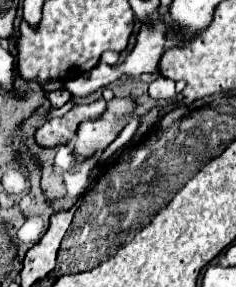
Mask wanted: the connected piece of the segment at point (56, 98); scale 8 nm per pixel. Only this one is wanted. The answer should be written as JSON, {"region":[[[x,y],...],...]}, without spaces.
{"region":[[[65,88],[55,90],[55,92],[47,92],[47,90],[45,90],[45,94],[47,94],[49,102],[51,102],[55,108],[63,106],[63,104],[65,104],[65,102],[69,102],[69,98],[71,98],[71,94],[69,94],[69,92],[65,92]]]}

